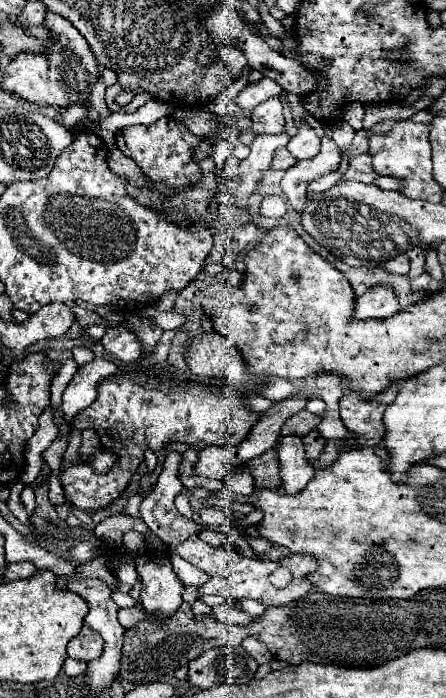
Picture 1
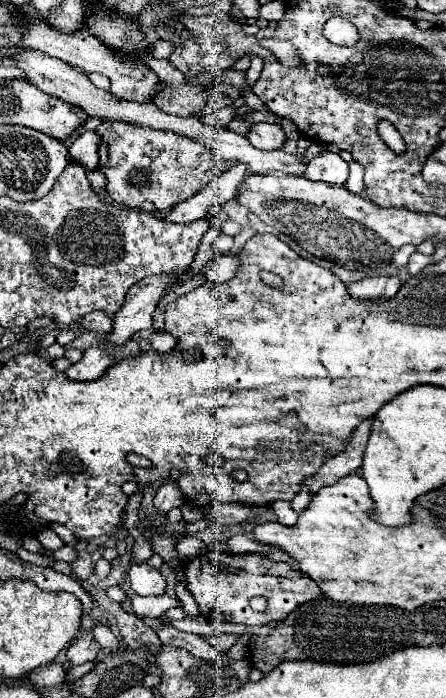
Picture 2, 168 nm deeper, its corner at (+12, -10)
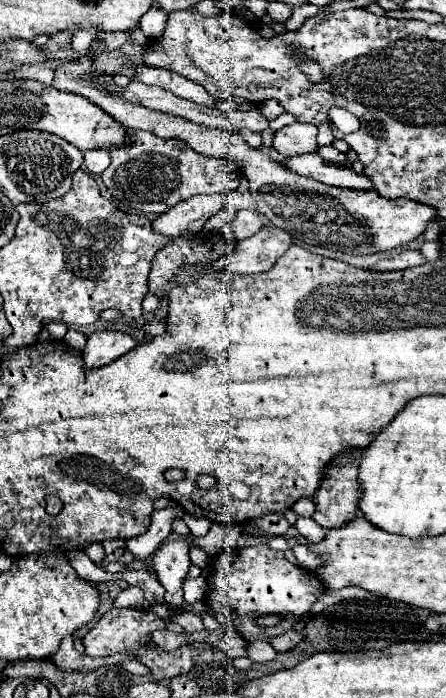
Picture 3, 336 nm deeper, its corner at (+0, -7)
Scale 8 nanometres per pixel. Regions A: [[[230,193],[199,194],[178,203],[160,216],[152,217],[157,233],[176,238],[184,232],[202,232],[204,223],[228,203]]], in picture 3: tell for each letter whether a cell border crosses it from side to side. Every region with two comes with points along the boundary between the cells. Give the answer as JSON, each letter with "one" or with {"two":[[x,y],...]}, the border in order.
{"A":"one"}

